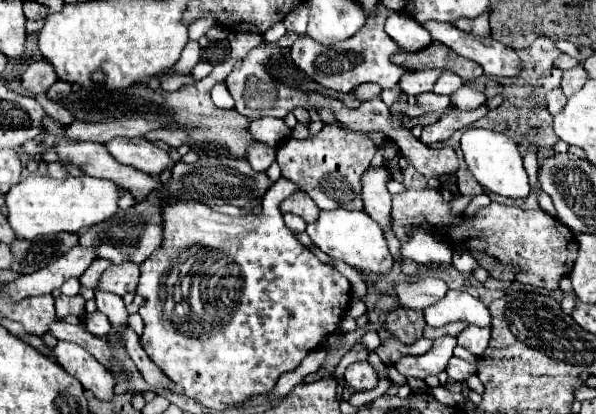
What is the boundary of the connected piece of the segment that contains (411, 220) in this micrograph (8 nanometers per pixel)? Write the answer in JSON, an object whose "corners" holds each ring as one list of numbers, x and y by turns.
{"corners":[[406,189,392,197,392,219,392,231,400,243,406,243,412,231,424,229,446,239,454,247,482,251,502,265,516,265,520,267,516,273,518,283,544,287,548,291,560,289,560,279,570,275,578,257,576,235,542,209,524,211,514,205,490,203,488,207,478,209,472,217,466,217,454,215,452,205,442,199,438,189]]}

